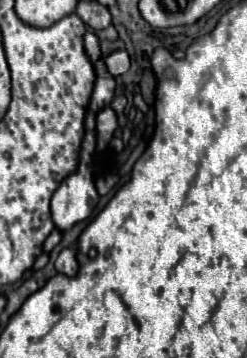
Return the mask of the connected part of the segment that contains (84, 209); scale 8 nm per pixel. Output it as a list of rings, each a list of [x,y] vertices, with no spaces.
[[[87,132],[77,174],[65,178],[65,182],[61,182],[51,198],[51,220],[59,232],[65,232],[73,224],[89,218],[93,208],[97,206],[99,194],[91,176],[93,158],[93,132]]]

